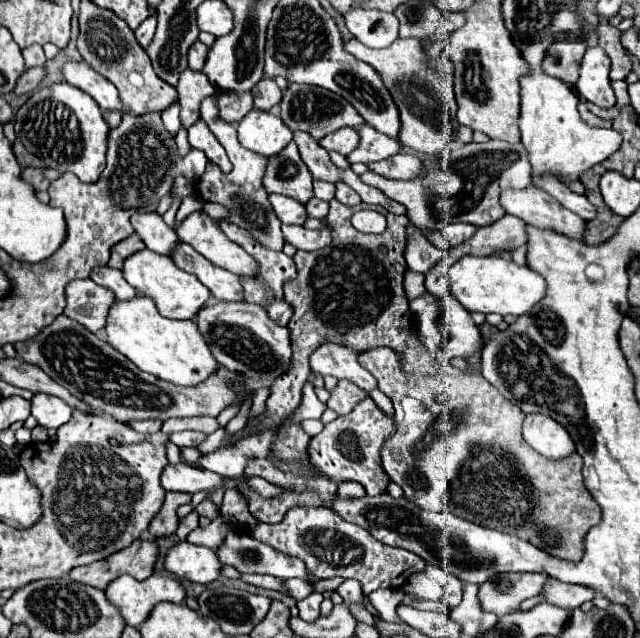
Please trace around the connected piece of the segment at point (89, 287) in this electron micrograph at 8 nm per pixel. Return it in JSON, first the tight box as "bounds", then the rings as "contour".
{"bounds":[64,278,114,332],"contour":[[[90,278],[72,280],[66,286],[66,308],[64,314],[92,332],[98,332],[104,326],[114,294],[108,288],[94,284]]]}

